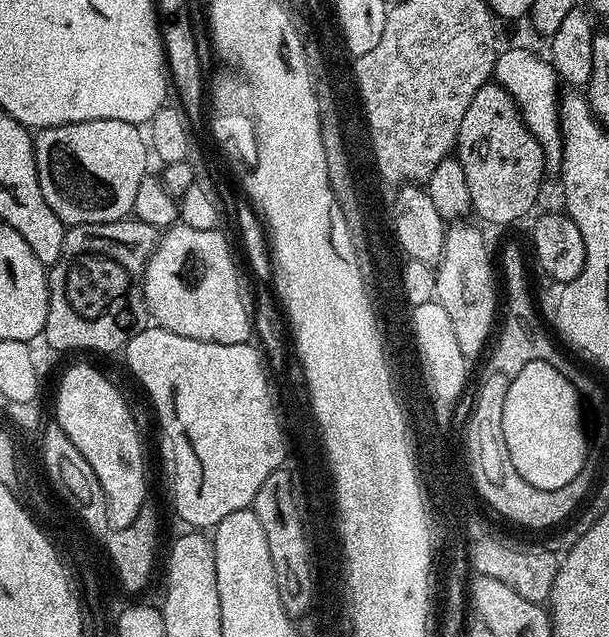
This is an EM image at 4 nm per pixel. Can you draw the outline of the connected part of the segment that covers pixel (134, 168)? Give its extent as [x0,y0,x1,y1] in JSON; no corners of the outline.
[34,120,148,227]

